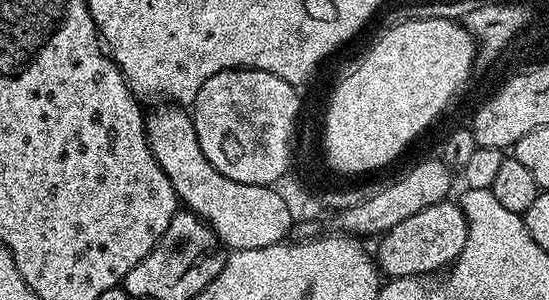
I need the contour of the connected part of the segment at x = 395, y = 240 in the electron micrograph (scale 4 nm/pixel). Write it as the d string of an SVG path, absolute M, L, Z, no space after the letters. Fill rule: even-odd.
M445 199L433 206L425 206L425 210L413 214L413 218L405 218L405 222L397 222L397 226L382 233L380 240L383 241L379 244L377 264L384 277L426 277L431 274L427 272L438 273L454 264L461 250L465 250L467 219L458 203Z

